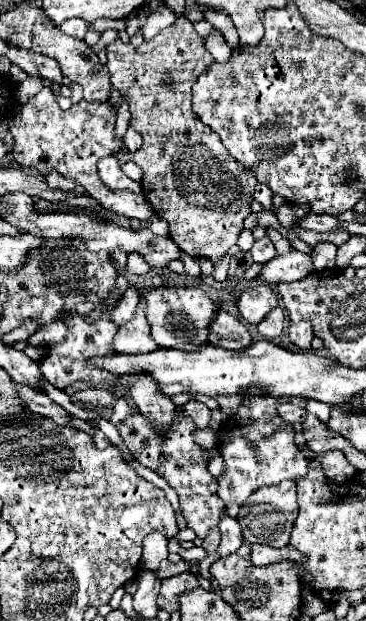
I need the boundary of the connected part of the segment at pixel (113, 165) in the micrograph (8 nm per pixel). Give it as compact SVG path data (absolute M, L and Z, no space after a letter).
M103 157L99 163L99 177L103 179L103 183L115 191L119 189L129 189L133 193L139 193L141 191L141 183L135 183L131 181L123 171L121 171L121 165L115 157Z

